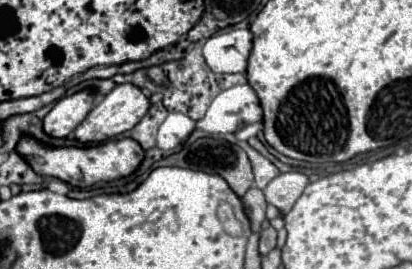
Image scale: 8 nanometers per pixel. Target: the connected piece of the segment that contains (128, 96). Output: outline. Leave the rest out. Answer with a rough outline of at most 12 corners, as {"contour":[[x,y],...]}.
{"contour":[[115,86],[77,126],[81,144],[105,142],[147,114],[149,98]]}

